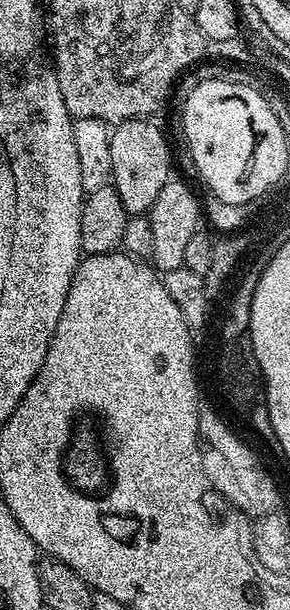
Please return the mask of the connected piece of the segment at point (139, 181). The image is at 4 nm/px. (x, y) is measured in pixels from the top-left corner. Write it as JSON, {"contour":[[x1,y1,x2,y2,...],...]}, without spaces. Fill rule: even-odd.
{"contour":[[132,118,126,122,116,123,112,127,111,168,113,177,111,184,123,201,126,211,134,214,148,213,163,184,170,181,169,174,169,142,165,134,149,118]]}

